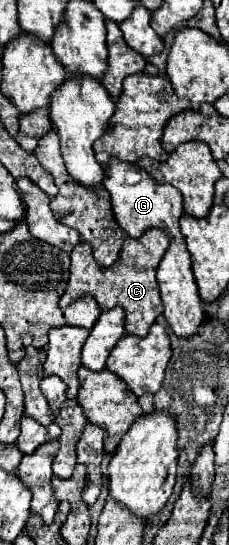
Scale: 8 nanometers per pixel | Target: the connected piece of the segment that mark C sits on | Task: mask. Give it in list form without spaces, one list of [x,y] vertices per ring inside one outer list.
[[[149,229],[139,239],[125,239],[119,261],[113,267],[103,269],[95,263],[91,247],[87,243],[79,243],[71,251],[71,277],[69,277],[63,297],[59,301],[61,307],[69,307],[75,299],[79,299],[83,295],[93,295],[101,309],[107,311],[113,307],[121,307],[125,311],[125,315],[127,315],[125,331],[129,335],[145,337],[149,327],[163,313],[155,271],[167,251],[167,247],[169,247],[169,237],[161,229]]]

